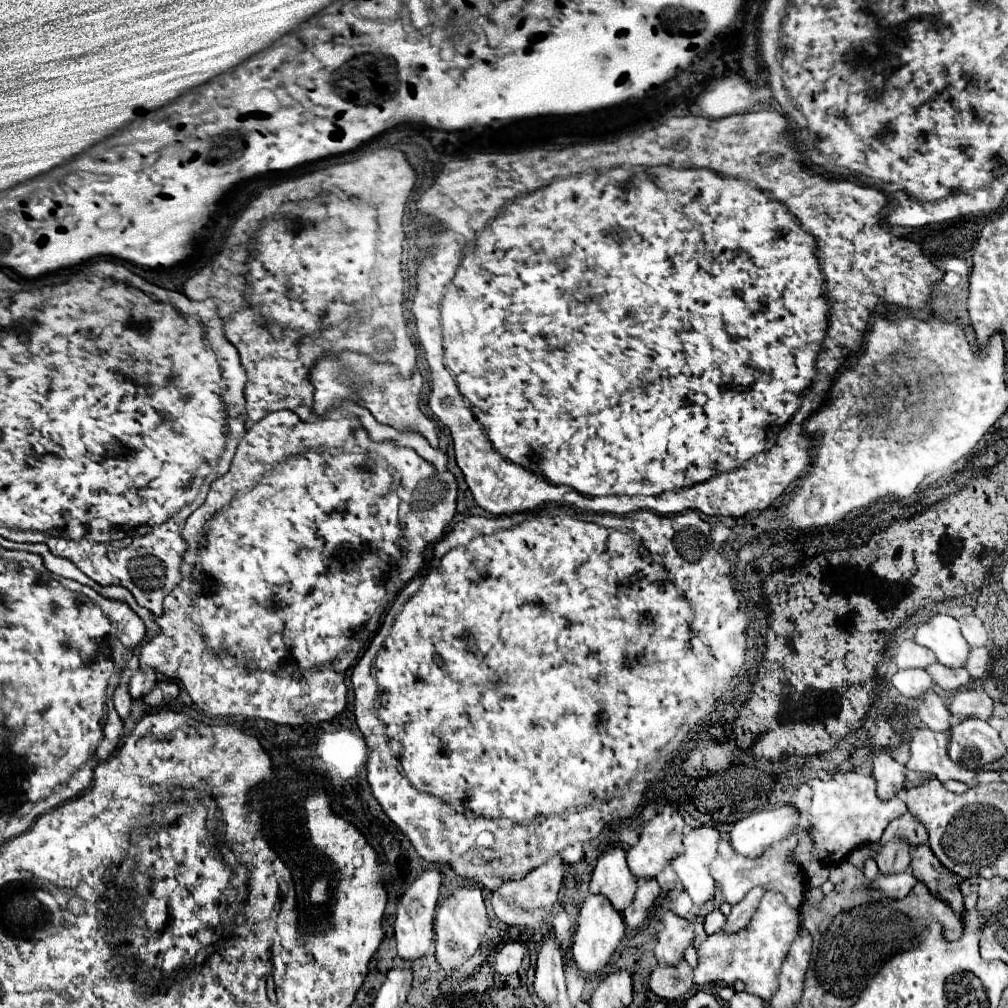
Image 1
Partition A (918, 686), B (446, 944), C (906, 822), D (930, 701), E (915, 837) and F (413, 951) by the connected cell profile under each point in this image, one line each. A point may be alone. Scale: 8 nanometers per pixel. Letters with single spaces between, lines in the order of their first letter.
A
B
C E
D
F

